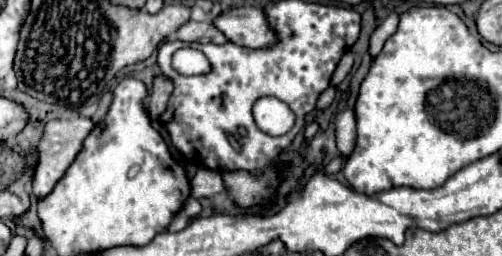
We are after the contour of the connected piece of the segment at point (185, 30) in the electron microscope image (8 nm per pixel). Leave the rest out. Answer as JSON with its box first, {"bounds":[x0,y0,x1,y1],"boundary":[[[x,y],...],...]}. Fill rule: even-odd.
{"bounds":[174,21,226,43],"boundary":[[[188,21],[184,25],[178,27],[178,31],[174,33],[176,39],[180,41],[198,41],[198,43],[226,43],[224,35],[220,35],[220,31],[216,31],[216,27],[212,27],[212,23],[196,23],[196,21]]]}

